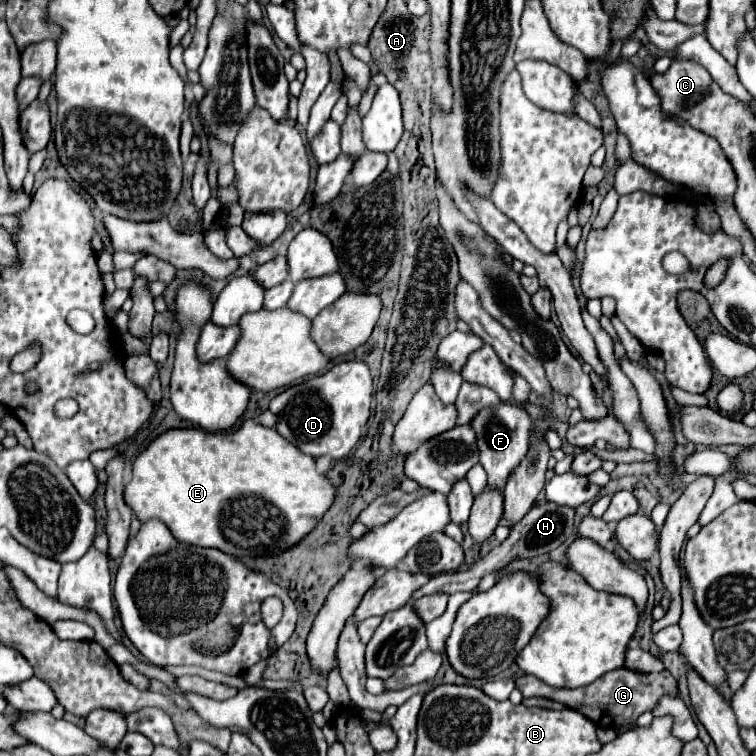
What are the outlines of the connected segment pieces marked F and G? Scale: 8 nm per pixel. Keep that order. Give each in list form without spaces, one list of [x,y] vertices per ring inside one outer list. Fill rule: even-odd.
[[[501,402],[497,410],[489,410],[489,408],[481,410],[471,422],[471,428],[477,432],[481,466],[489,476],[487,486],[489,490],[503,492],[505,484],[509,482],[509,476],[513,474],[513,468],[517,468],[517,464],[525,458],[525,452],[529,452],[529,428],[531,428],[529,414],[523,406]]]
[[[619,668],[619,670],[613,670],[613,672],[597,678],[593,684],[573,688],[573,690],[549,688],[549,684],[537,680],[535,676],[521,676],[515,682],[517,682],[517,688],[523,692],[523,696],[541,696],[541,698],[561,702],[567,708],[581,712],[595,724],[603,720],[603,728],[613,728],[613,730],[621,730],[627,724],[633,724],[633,720],[637,720],[645,710],[653,710],[653,706],[665,692],[677,694],[677,682],[667,670],[663,670],[659,674],[639,674],[639,672],[631,672],[627,668]],[[601,706],[603,706],[603,710],[601,710]]]

